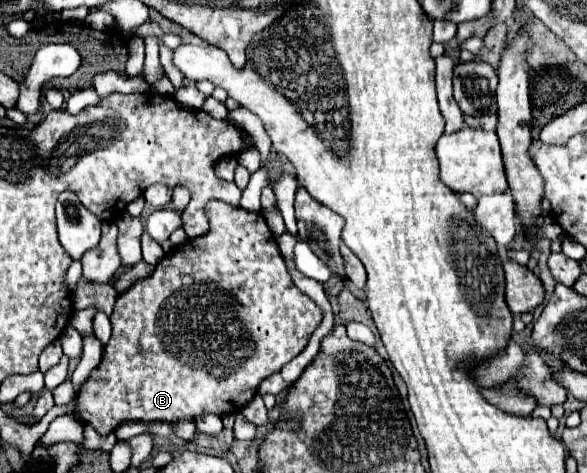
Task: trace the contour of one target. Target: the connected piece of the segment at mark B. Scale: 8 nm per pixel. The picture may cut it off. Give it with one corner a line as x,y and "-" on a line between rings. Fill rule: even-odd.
210,201
206,205
206,215
210,219
210,231
206,235
196,237
192,241
186,241
176,251
168,253
168,257
164,257
156,265
156,269
154,269
154,273
150,277
136,281
130,289
120,293
118,299
116,299
114,311
110,315
112,337
110,337
110,341
104,347
102,361
90,373
90,377
84,381
80,391
76,393
78,417
84,423
92,425
104,437
114,433
114,429
120,427
124,421
144,421
144,423
166,421
166,423
176,423
180,419
196,419
202,413
228,415
228,413
240,411
254,397
254,393
256,393
256,389
258,389
262,379
266,379
272,373
280,371
282,365
286,365
298,353
302,353
302,349
308,345
310,335
314,333
314,329
322,321
322,309
292,283
292,279
288,275
288,269
284,265
284,259
282,259
282,255
278,251
278,245
276,245
276,241
272,241
274,235
268,229
266,219
260,213
250,213
246,209
232,207
232,205
224,203
224,201

